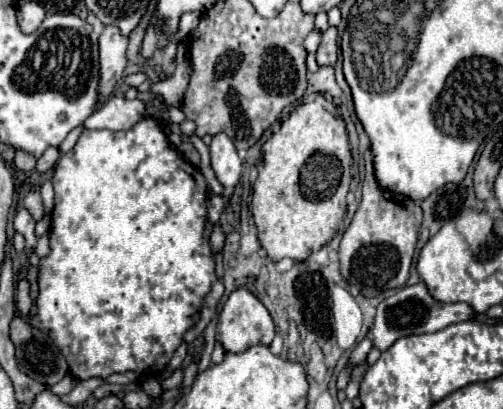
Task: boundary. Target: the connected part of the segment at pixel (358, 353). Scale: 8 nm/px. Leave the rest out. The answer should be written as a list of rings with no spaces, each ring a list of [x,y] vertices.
[[[366,336],[354,350],[352,350],[352,354],[350,354],[350,362],[356,366],[358,362],[362,362],[362,360],[366,360],[366,356],[368,356],[368,352],[372,350],[372,338],[370,336]]]

